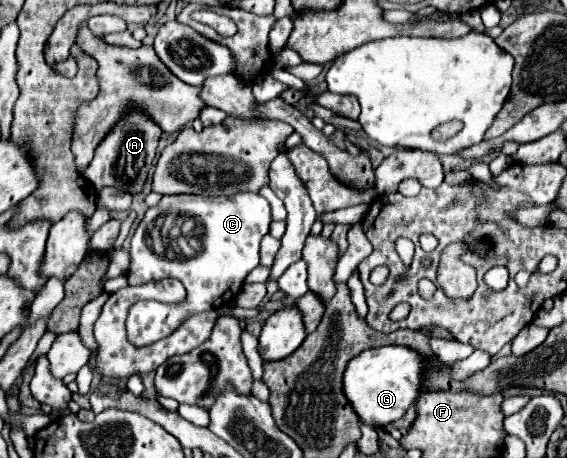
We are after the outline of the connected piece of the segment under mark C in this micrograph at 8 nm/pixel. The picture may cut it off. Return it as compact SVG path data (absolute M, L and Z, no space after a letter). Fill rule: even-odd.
M236 194L232 198L164 196L158 206L146 212L136 228L130 248L132 264L126 278L134 286L176 278L184 285L186 299L176 304L160 304L154 300L134 304L126 320L128 340L134 346L154 344L170 336L188 316L232 304L248 272L260 264L260 240L268 234L268 226L270 206L260 194ZM172 220L182 220L182 228L170 224ZM184 226L192 226L192 230L184 232ZM194 226L204 228L196 230Z

